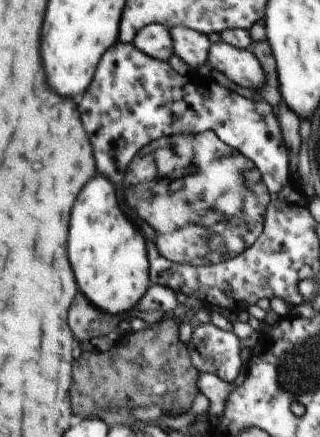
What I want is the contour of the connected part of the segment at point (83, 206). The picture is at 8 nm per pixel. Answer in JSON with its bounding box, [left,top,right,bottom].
[69,175,152,316]

